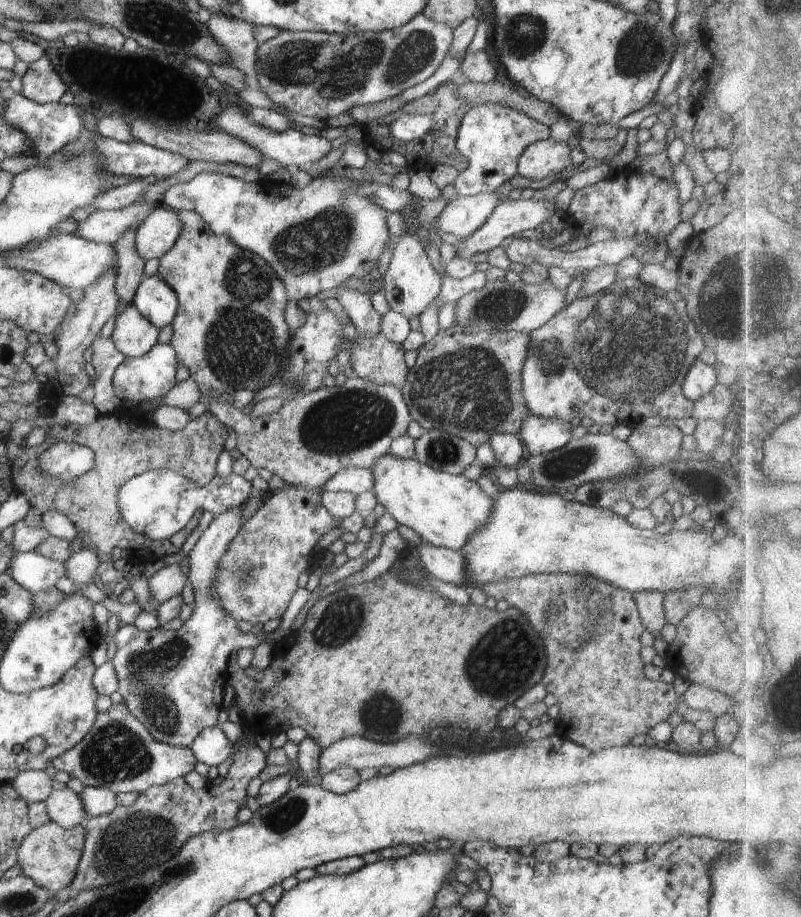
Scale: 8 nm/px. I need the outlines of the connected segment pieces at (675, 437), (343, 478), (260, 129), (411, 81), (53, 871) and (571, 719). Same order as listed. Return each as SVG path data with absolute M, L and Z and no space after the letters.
M671 423L657 427L639 426L632 430L626 442L640 456L642 466L654 468L670 460L682 459L682 438L684 435L679 426Z
M353 467L342 470L326 482L323 491L347 491L354 495L360 495L368 490L373 491L375 477L372 469Z
M225 104L223 109L208 123L208 126L226 135L240 138L245 144L255 147L264 158L278 162L280 167L307 170L313 162L320 160L332 150L331 142L318 135L306 136L294 129L288 129L286 132L271 132L264 126L258 126L240 105Z
M419 13L398 29L386 31L365 31L354 35L283 31L258 48L254 57L258 82L272 102L288 111L328 121L350 112L357 105L372 105L395 98L406 89L429 79L449 54L454 41L453 30L445 23Z
M50 822L32 829L22 840L17 851L17 864L21 867L23 876L29 877L37 886L55 895L74 881L84 842L85 829L82 824L64 829Z
M533 574L526 575L517 579L501 579L500 581L491 581L484 585L476 586L481 589L487 597L494 597L498 602L500 600L506 600L510 603L510 607L515 607L516 610L524 612L528 622L533 626L534 632L542 638L542 646L546 650L546 670L542 674L542 680L540 683L544 685L546 692L553 694L557 699L558 704L558 730L556 735L560 738L570 740L574 744L585 746L590 752L598 752L599 750L608 750L608 748L620 748L621 746L628 746L634 738L639 734L647 734L647 732L656 726L659 722L666 721L670 718L674 712L678 711L679 703L678 696L674 691L672 682L666 682L665 680L653 681L646 677L644 674L644 661L640 658L640 650L643 646L640 643L640 636L646 626L642 622L639 616L639 612L636 604L634 604L634 595L628 590L618 588L606 580L600 578L594 578L590 574Z

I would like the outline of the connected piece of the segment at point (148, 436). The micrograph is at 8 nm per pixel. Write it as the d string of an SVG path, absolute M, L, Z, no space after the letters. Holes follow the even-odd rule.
M54 411L48 417L35 420L18 420L11 424L10 432L5 436L8 455L6 461L10 467L10 484L18 484L20 490L29 499L32 506L36 506L42 514L47 510L59 511L64 514L74 527L77 535L83 538L83 547L97 550L99 560L117 561L127 560L130 563L158 561L162 556L178 553L174 550L174 536L168 538L168 544L148 539L136 533L125 521L118 503L120 488L133 477L155 469L167 469L184 476L187 481L204 484L212 481L217 474L217 461L225 450L228 430L211 413L205 412L198 418L190 420L186 427L178 431L168 431L150 428L150 422L136 424L131 414L122 418L112 415L100 415L96 422L90 425L54 424ZM35 427L41 427L47 432L43 444L30 447L26 445L26 438ZM57 443L77 443L86 446L94 455L93 468L75 477L72 481L49 476L39 470L39 457L48 448ZM40 502L52 502L52 507L40 507Z

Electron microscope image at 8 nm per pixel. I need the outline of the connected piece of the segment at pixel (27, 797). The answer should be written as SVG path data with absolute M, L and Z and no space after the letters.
M31 769L21 771L10 784L29 806L31 803L45 802L50 797L53 781L45 771Z

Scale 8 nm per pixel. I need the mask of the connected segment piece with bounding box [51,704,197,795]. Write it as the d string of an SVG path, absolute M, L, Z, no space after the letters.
M124 704L111 706L108 712L100 712L97 722L91 727L86 737L74 746L74 749L64 752L51 762L56 771L63 771L71 779L77 778L85 787L103 787L114 793L137 792L139 795L155 785L164 785L179 777L185 777L195 770L196 757L189 747L172 747L154 740Z

